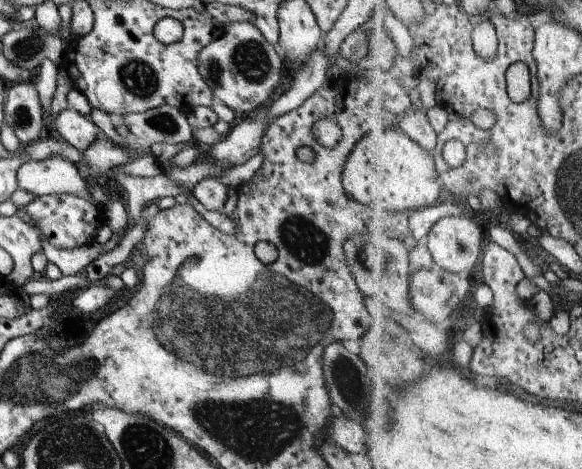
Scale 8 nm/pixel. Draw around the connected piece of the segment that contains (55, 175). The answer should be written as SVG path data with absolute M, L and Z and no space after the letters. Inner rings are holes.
M49 155L40 161L28 160L16 172L18 188L41 195L73 195L88 200L94 207L103 209L104 205L93 201L79 176L77 167L68 158Z

